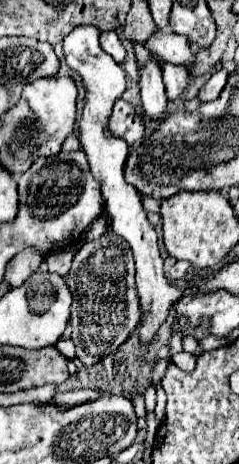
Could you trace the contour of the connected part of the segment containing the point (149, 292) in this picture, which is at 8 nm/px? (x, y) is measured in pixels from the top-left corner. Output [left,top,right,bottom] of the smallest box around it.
[64,26,182,344]

